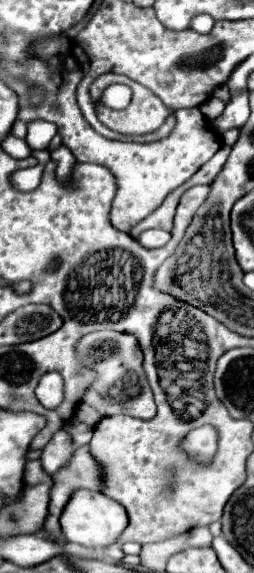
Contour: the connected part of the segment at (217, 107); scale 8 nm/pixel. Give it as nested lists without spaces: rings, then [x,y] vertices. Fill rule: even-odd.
[[[212,96],[208,102],[204,102],[204,104],[200,106],[200,110],[206,114],[208,120],[218,118],[218,116],[224,112],[224,108],[226,108],[226,104],[224,104],[220,98],[214,98],[214,96]]]

